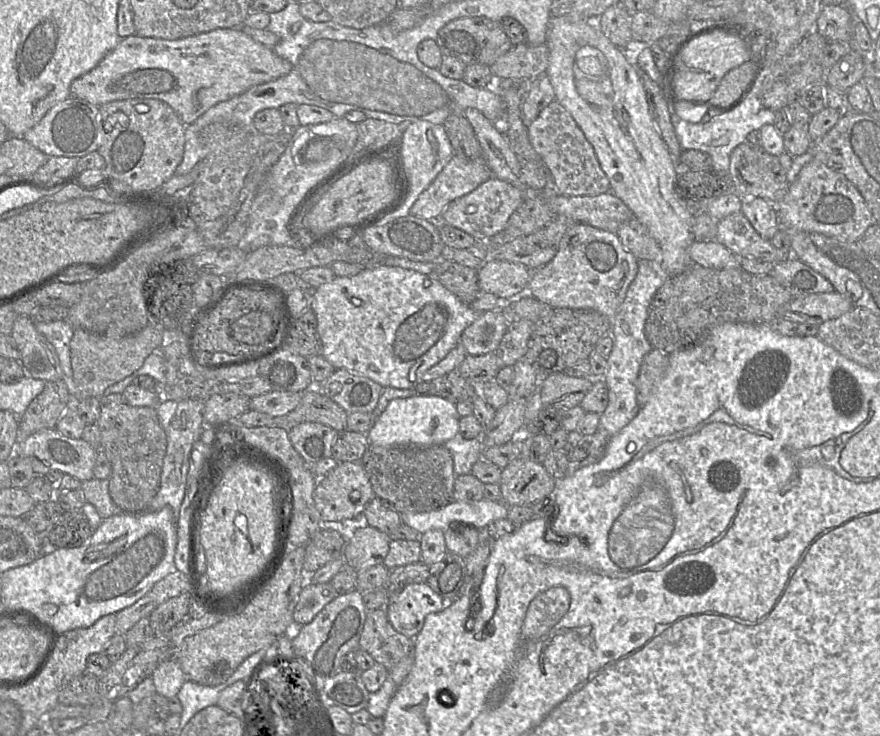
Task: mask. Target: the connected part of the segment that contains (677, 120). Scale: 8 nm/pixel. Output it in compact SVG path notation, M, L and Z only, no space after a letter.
M763 74L758 78L754 89L736 108L728 112L721 112L708 123L693 123L682 119L674 110L674 102L671 98L668 104L671 106L671 121L682 150L695 149L708 153L712 158L712 168L718 172L729 173L730 154L739 144L746 141L747 135L753 130L759 130L766 124L774 124L776 113L762 106L761 85Z

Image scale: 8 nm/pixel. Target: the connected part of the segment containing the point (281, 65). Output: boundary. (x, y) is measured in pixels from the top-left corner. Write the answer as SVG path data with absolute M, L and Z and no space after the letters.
M218 28L185 38L167 40L137 34L120 40L119 44L91 71L76 78L70 86L72 97L96 106L116 100L153 98L167 103L185 125L192 124L219 102L238 96L253 86L286 76L292 69L289 61L247 35L242 28Z

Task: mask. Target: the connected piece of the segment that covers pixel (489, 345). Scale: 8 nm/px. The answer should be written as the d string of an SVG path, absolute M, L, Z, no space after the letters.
M500 310L479 313L476 320L462 333L460 343L467 355L495 352L508 328Z

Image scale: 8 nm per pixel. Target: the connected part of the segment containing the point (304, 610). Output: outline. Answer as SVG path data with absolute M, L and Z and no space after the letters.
M306 581L293 611L294 623L297 625L310 623L337 595L329 582L317 584Z

